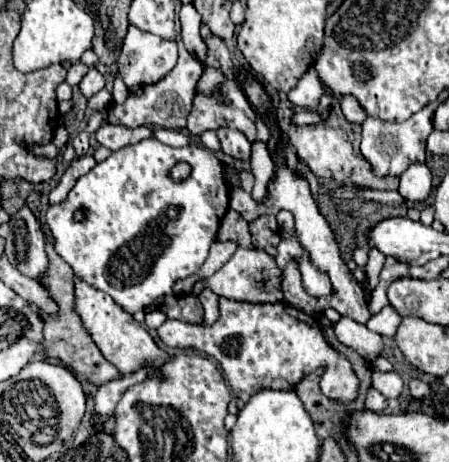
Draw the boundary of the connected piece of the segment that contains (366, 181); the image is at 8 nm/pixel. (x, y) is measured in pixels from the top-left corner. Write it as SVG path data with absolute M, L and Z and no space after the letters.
M325 93L319 102L318 110L330 107L327 124L312 124L296 126L291 122L292 109L289 109L288 100L281 100L277 107L277 121L283 133L288 134L290 144L296 148L298 158L320 178L330 178L334 182L354 186L354 188L374 188L374 190L398 190L398 178L396 176L384 176L378 178L372 174L368 162L360 154L361 125L346 122L341 107L340 97Z

